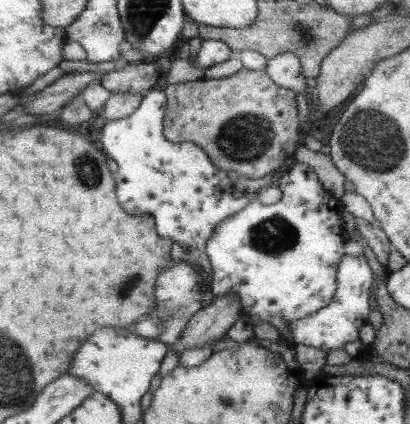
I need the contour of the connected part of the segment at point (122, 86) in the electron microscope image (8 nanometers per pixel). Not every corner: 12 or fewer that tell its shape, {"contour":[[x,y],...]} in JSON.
{"contour":[[146,60],[105,72],[100,85],[115,96],[144,97],[157,70]]}

